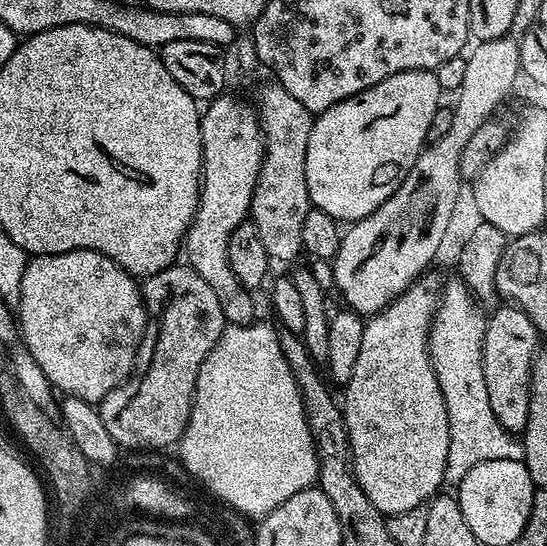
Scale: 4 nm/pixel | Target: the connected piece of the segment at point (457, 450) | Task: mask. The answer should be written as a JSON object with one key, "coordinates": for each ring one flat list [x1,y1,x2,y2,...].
{"coordinates":[[454,280,454,282,445,281,440,291,440,307,436,310,436,318,432,321,432,327,428,333,428,355,432,361,432,367,438,378,438,388,442,388,442,396,446,400,446,416,450,420,450,452,446,460,446,472,444,473,445,483,457,484,462,478,466,476,466,472,470,468,477,467,478,464,485,463,486,460,516,460,524,461,524,443,517,435,511,434,509,430,504,430,502,424,498,424,498,420,494,416,494,412,490,412,490,395,486,392,486,376,482,368,482,348,484,347,484,328,486,325,486,314,480,311,481,305,473,297,471,291,468,290,467,284,461,280]]}

